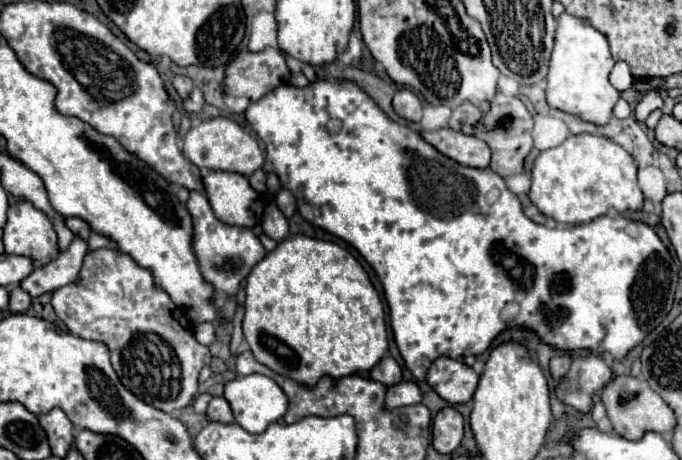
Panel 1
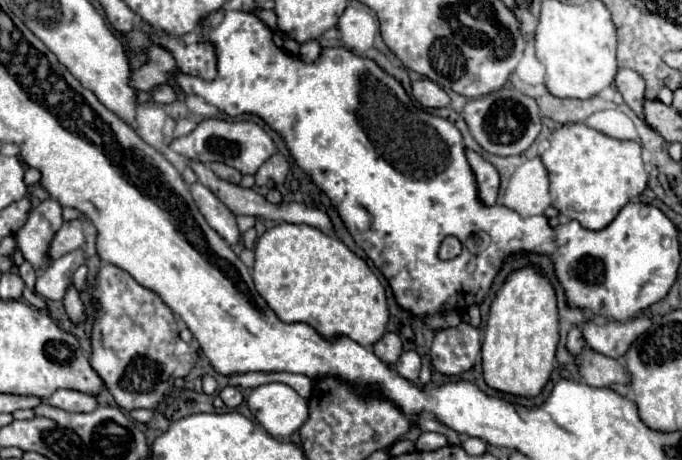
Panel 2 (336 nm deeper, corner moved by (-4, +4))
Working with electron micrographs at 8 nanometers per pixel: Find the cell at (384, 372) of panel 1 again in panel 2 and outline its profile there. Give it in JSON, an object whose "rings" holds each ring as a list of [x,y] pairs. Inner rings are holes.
{"rings":[[[387,332],[387,334],[373,346],[373,352],[375,352],[377,358],[383,360],[389,368],[393,368],[393,364],[397,362],[397,358],[399,358],[401,352],[403,352],[403,346],[401,346],[401,340],[399,340],[397,334]]]}

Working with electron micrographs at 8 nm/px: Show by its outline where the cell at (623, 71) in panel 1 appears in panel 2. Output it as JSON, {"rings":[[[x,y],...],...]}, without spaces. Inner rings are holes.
{"rings":[[[619,70],[615,78],[615,86],[621,92],[625,104],[645,122],[645,114],[643,114],[645,80],[635,70]]]}

